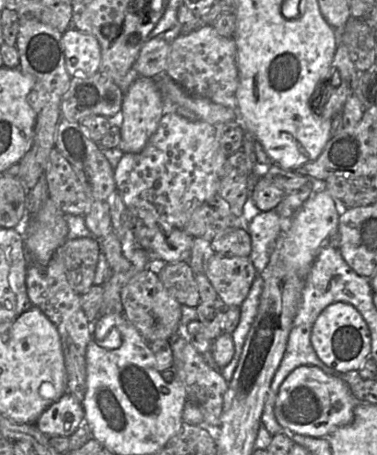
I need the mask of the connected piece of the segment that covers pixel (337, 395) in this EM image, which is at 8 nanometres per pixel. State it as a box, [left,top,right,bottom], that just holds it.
[274,365,359,438]

